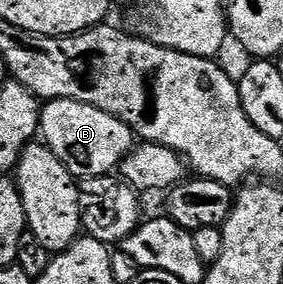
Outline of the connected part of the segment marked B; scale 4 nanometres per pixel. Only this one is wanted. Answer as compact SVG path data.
M54 98L43 103L40 134L43 145L52 149L54 156L66 164L77 180L111 175L134 149L133 132L121 118L69 98Z

